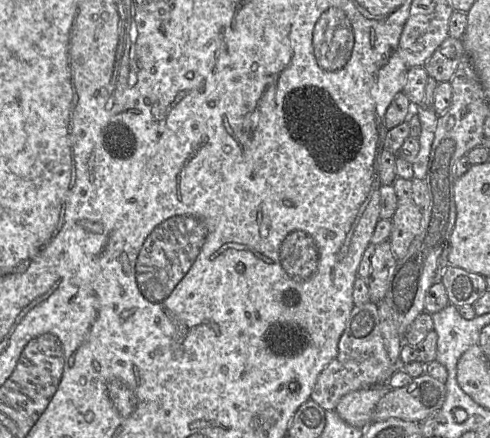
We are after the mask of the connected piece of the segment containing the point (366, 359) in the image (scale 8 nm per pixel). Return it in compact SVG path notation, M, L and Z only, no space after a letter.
M371 301L354 305L338 343L338 354L319 374L310 399L325 411L335 410L344 395L373 385L385 385L399 368L400 364L392 363L385 348L378 305Z

